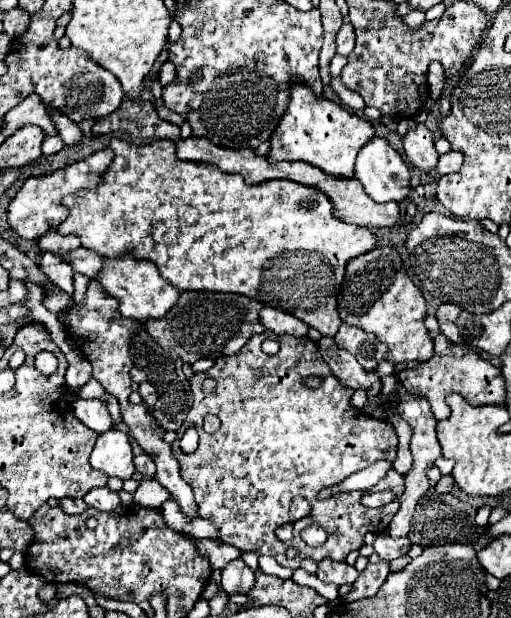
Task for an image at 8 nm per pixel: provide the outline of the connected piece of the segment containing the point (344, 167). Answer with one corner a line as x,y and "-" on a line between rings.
295,83
291,89
289,109
271,137
271,153
267,157
271,161
305,161
331,177
353,179
357,153
375,135
373,123
347,113
347,109
333,101
315,97
315,93
303,83

